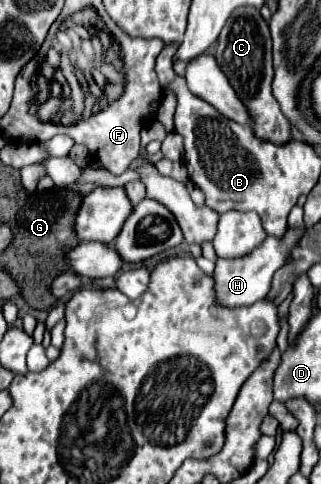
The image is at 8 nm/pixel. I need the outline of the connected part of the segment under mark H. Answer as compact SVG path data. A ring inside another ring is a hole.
M288 229L284 239L276 239L276 237L266 237L266 241L262 243L262 247L254 249L250 255L242 257L242 259L218 259L216 263L216 271L214 271L214 293L216 293L216 303L220 307L226 309L234 309L234 307L248 307L254 305L256 301L262 301L268 291L270 291L270 283L272 283L272 275L284 265L286 255L290 253L290 249L296 245L296 241L302 237L302 231L294 231Z

